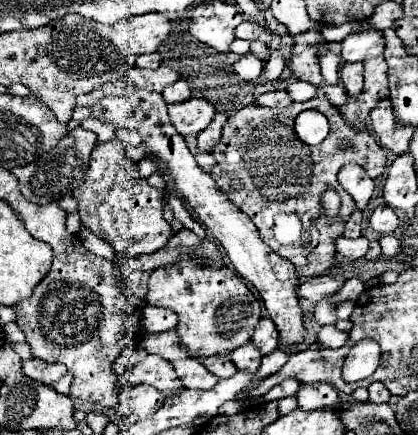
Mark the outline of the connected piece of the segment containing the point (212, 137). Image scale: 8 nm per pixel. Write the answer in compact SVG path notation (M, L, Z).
M219 112L219 114L213 118L213 122L209 124L209 128L205 128L203 132L199 132L199 134L197 134L199 150L209 152L213 146L217 146L217 144L219 144L219 140L221 140L221 128L223 128L225 120L227 120L227 116L225 116L223 112Z

